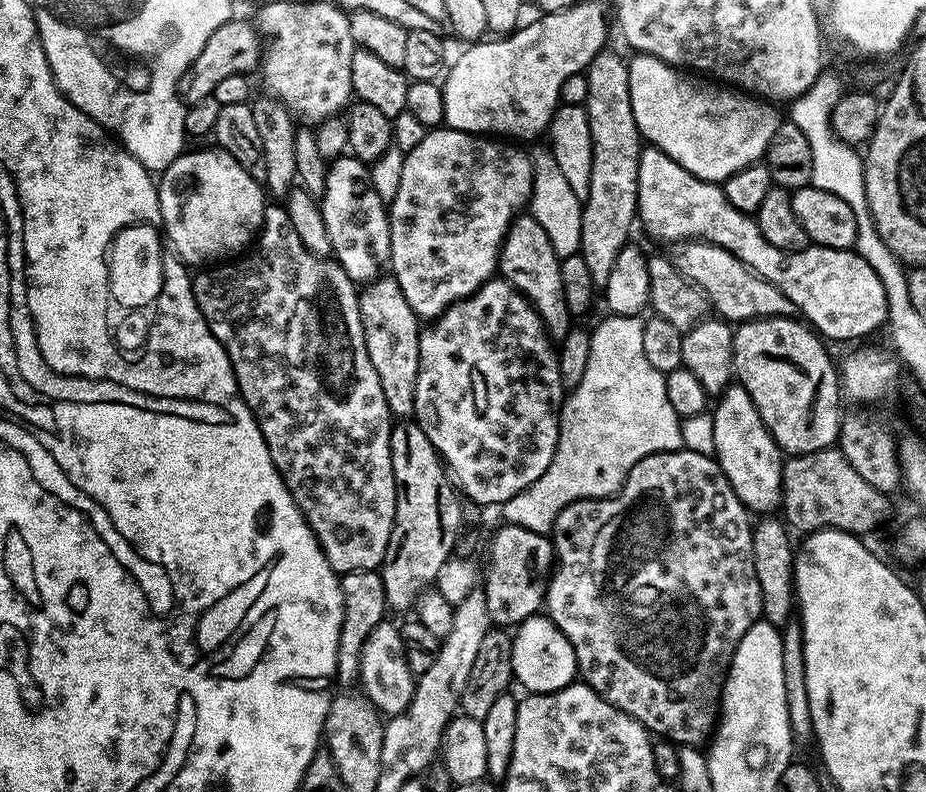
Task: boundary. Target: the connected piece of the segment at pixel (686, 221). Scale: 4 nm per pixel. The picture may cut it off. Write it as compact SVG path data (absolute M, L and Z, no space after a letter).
M648 146L641 151L636 206L639 223L644 223L645 230L656 240L705 240L730 250L730 254L746 262L746 266L766 278L766 282L774 282L774 286L794 302L797 313L829 341L860 342L875 328L885 327L888 319L886 290L882 290L878 274L870 270L855 250L809 246L801 252L787 252L770 246L770 242L762 238L762 230L758 230L755 219L730 206L719 183L700 180L658 147Z

